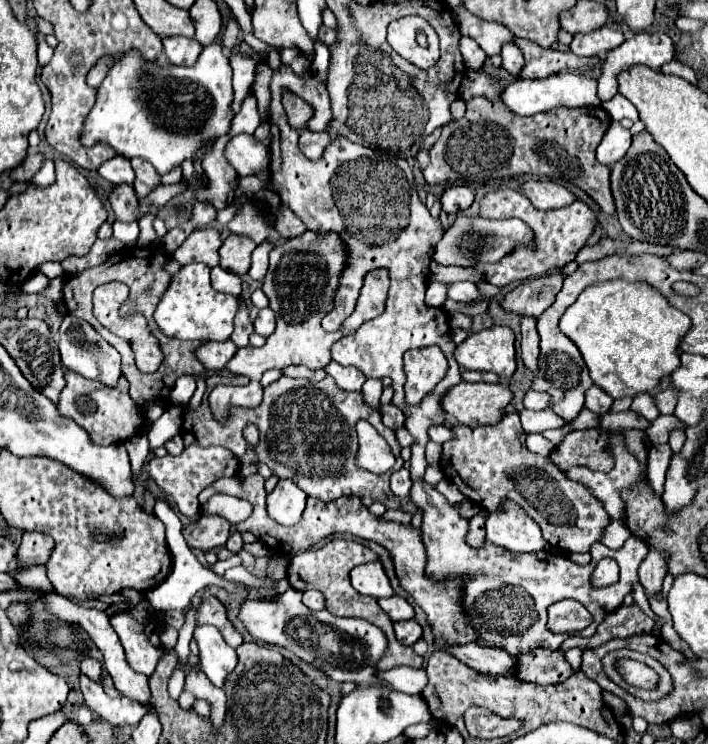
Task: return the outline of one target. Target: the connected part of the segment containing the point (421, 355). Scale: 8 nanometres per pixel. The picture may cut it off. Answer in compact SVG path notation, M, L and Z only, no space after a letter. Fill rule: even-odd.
M421 347L405 353L405 395L409 405L419 405L447 373L447 359L439 347Z

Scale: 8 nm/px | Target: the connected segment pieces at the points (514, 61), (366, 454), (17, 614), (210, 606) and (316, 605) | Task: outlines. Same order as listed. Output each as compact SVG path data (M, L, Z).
M507 41L501 49L501 57L503 57L503 67L509 71L509 73L519 73L521 67L523 67L523 55L521 55L521 49L513 43L513 41Z
M361 419L356 423L356 432L359 435L357 463L372 473L381 474L391 470L396 458L376 429Z
M13 603L7 609L7 615L13 621L13 625L23 625L27 621L27 617L29 617L29 607L25 603Z
M209 597L205 603L201 603L199 611L197 611L197 619L195 619L195 625L215 625L221 635L225 637L227 645L237 649L241 643L243 643L243 637L235 631L235 627L227 621L227 615L225 615L225 607L221 603L217 603L215 597Z
M303 591L303 603L309 607L309 609L325 609L325 597L321 595L321 591Z

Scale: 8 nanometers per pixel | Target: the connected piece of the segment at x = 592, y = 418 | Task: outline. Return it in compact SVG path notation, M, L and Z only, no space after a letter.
M583 409L583 411L581 411L581 415L579 415L577 419L573 419L573 421L571 421L569 429L571 429L571 431L575 431L575 429L591 429L591 427L601 427L601 425L599 425L599 419L601 419L601 417L597 417L593 411Z

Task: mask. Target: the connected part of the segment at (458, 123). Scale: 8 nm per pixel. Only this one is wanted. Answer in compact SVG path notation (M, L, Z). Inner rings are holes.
M469 99L467 101L467 115L463 119L453 119L441 129L441 137L435 141L435 145L429 151L429 165L423 169L425 181L429 185L437 183L451 183L451 185L473 185L489 179L505 179L505 177L517 177L517 175L537 175L537 177L553 177L561 181L569 181L583 189L589 197L595 199L595 203L605 213L615 213L615 203L609 189L609 167L601 165L595 159L595 147L603 139L605 131L609 129L611 119L605 109L601 107L579 107L579 109L567 109L567 107L555 107L553 111L537 113L533 117L517 117L513 115L501 101L489 103L487 99Z

